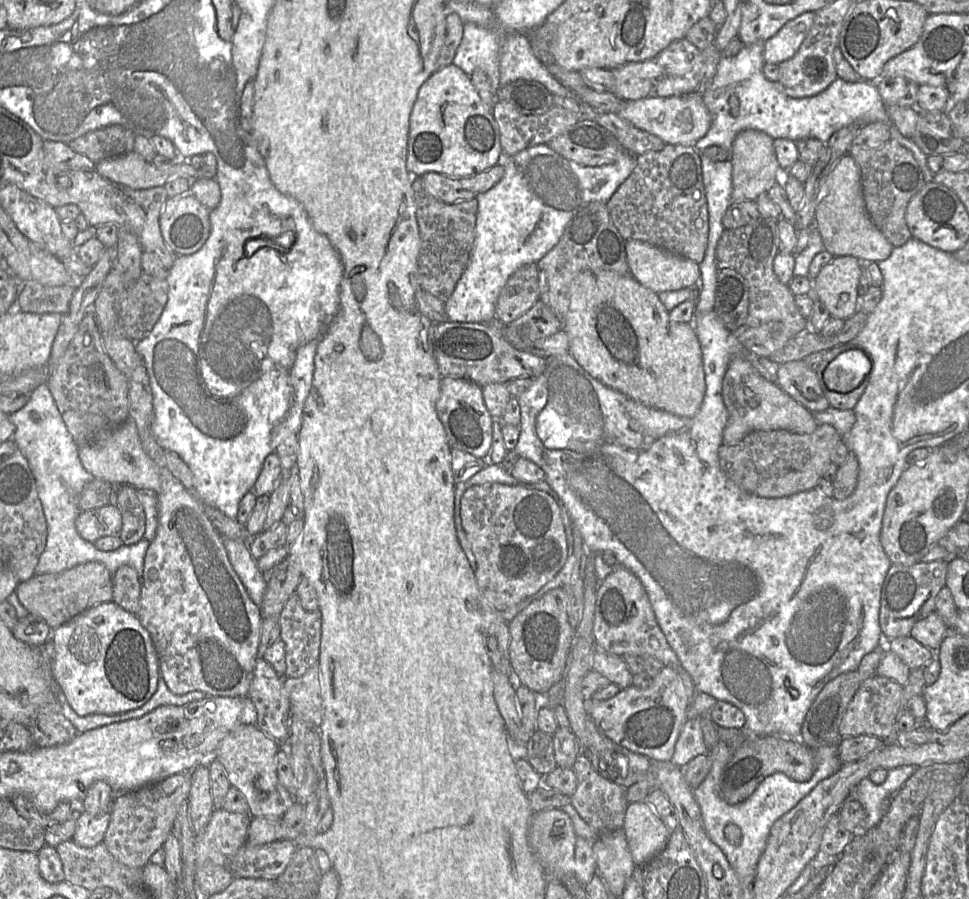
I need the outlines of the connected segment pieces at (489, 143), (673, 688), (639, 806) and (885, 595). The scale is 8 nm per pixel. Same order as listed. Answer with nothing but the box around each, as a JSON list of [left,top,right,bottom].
[[407,64,501,176],[585,667,689,761],[623,801,670,866],[879,560,948,639]]

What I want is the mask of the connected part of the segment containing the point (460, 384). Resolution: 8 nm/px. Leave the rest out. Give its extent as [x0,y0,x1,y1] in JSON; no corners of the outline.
[436,377,494,460]

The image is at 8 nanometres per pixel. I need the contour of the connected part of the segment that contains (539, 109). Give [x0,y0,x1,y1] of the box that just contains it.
[497,79,554,115]

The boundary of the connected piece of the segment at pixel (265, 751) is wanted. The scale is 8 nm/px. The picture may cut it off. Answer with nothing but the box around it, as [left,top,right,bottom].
[212,724,294,819]

